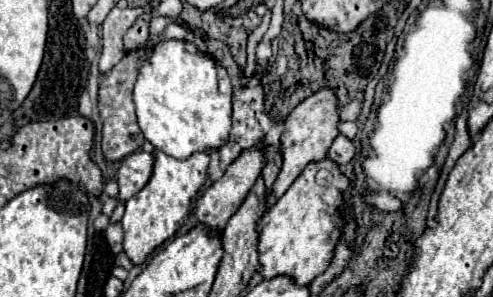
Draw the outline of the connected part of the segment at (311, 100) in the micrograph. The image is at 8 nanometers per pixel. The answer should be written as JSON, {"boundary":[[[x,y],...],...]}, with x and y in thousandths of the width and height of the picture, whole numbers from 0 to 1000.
{"boundary":[[[649,296],[621,337],[613,337],[580,397],[576,411],[576,451],[568,471],[568,512],[576,532],[572,572],[552,626],[552,646],[540,660],[544,694],[552,694],[580,640],[584,626],[604,599],[604,586],[629,552],[629,545],[649,545],[661,532],[665,498],[673,492],[677,465],[690,451],[686,444],[686,411],[690,411],[690,370],[686,370],[686,337],[682,316],[669,296]]]}

